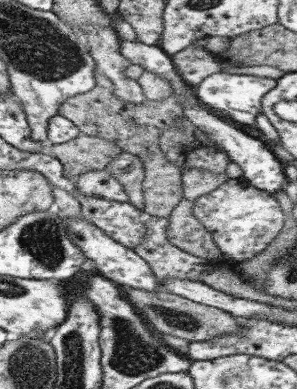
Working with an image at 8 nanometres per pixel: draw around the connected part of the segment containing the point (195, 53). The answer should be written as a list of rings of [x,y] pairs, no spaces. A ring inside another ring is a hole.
[[[193,43],[170,57],[181,78],[192,87],[197,87],[204,78],[222,70],[219,61],[203,46]]]

